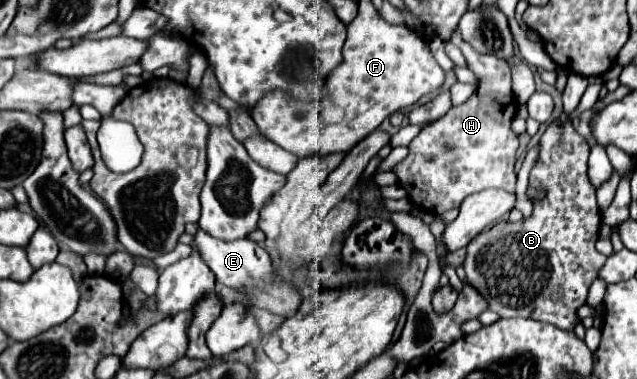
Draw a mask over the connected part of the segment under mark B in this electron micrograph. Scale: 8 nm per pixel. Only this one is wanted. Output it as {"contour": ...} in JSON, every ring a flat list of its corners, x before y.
{"contour":[[551,123,541,137,539,161,531,169,529,187,543,189,543,199,533,201,533,213,517,223,499,221,491,229,479,233,469,245,463,261,467,283,489,303,489,309,499,317,535,317,563,329,573,329,579,321,575,315,577,307,585,303,587,291,595,281,599,265,607,259,595,249,601,227,601,211,595,199,595,187,587,179,587,141,573,129,571,123]]}

